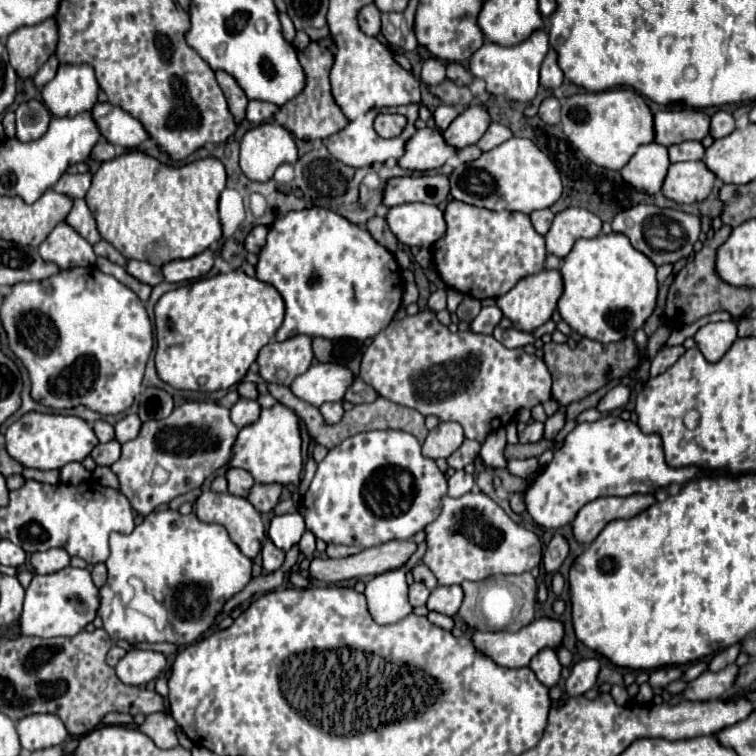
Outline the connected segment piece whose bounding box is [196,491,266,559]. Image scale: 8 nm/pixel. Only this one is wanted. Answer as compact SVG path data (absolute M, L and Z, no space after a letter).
M204 491L204 493L196 499L196 515L198 515L198 519L204 521L204 523L224 525L226 531L230 533L230 539L238 545L238 549L240 549L246 557L254 559L254 557L260 553L260 545L262 545L262 539L266 537L266 531L264 531L260 513L250 505L248 499L236 497L236 495L232 495L232 493Z

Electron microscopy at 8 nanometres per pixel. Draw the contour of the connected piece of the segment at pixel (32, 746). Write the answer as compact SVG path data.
M28 715L18 721L18 735L22 749L38 751L62 745L68 737L68 731L56 715Z

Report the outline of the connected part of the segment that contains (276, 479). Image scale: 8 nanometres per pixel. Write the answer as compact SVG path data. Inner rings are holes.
M276 403L270 409L262 409L258 421L240 429L230 467L246 469L256 483L280 483L280 485L298 483L304 467L300 417L280 403Z

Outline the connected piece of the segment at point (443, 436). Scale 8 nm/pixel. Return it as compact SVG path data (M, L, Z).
M440 423L428 433L422 445L422 453L428 459L438 459L438 457L448 459L462 445L462 441L464 433L458 423Z

